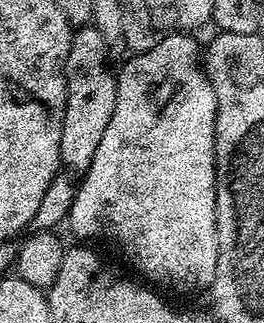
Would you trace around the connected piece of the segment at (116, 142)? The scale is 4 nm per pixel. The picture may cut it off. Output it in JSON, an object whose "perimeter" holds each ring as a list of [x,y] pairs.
{"perimeter":[[[164,34],[163,40],[157,45],[153,45],[153,49],[132,54],[122,64],[124,67],[118,68],[115,80],[117,105],[113,105],[113,117],[109,120],[109,125],[105,125],[105,137],[101,137],[101,145],[97,145],[97,153],[93,153],[93,161],[89,165],[89,169],[82,172],[81,178],[78,180],[75,200],[71,206],[69,224],[71,223],[71,231],[79,238],[76,239],[79,241],[95,241],[91,239],[99,239],[102,235],[107,239],[116,239],[119,242],[120,249],[127,254],[128,261],[144,275],[142,278],[148,284],[158,285],[160,288],[172,287],[175,291],[206,292],[217,273],[217,253],[219,252],[217,221],[215,220],[215,122],[217,121],[217,97],[211,84],[211,78],[207,76],[207,72],[203,69],[201,43],[199,47],[194,34],[178,34]]]}

